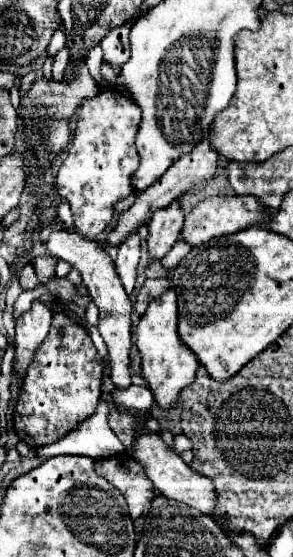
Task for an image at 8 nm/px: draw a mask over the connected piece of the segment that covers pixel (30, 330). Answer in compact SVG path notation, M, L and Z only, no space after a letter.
M34 300L30 310L16 318L16 370L26 372L40 342L48 336L52 312L42 300Z

